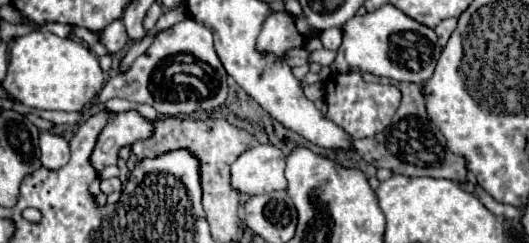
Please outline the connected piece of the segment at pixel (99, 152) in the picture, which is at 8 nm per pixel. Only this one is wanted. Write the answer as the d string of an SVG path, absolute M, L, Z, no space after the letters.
M136 111L116 113L114 119L98 135L96 147L90 155L90 165L100 175L102 167L116 165L120 147L132 145L138 139L148 139L150 131L152 131L152 121L144 119Z

